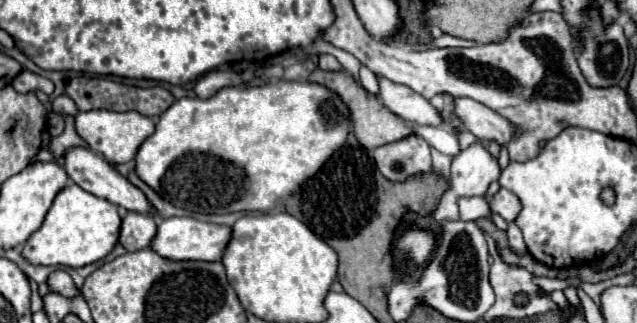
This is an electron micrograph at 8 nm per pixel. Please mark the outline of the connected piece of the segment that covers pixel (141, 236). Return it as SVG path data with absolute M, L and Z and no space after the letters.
M126 212L120 226L120 244L128 252L136 252L148 248L152 234L156 234L156 222L148 214Z

